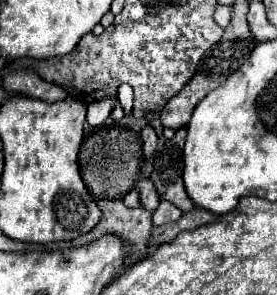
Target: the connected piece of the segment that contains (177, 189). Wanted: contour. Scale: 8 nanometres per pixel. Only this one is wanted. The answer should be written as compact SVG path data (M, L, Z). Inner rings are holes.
M187 127L175 131L175 137L165 141L163 149L159 149L153 157L153 173L151 181L161 199L171 201L181 211L191 211L193 201L185 193L183 185L183 145L185 145Z

